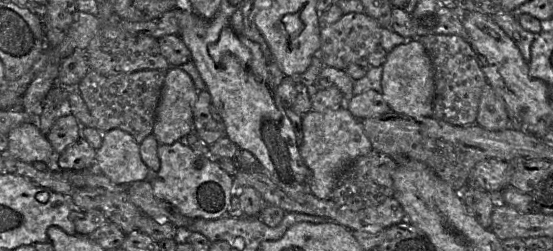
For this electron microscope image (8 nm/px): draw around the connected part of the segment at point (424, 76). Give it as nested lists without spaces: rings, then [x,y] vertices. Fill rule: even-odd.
[[[412,39],[396,46],[382,67],[381,93],[391,111],[410,117],[432,117],[435,81],[432,61],[422,42]]]

